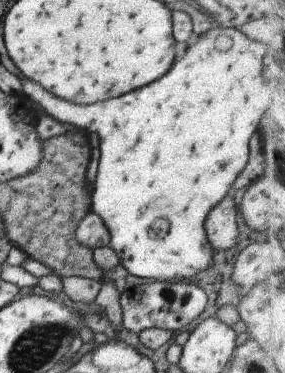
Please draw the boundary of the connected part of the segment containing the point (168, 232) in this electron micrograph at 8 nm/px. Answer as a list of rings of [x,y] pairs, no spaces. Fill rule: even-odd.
[[[215,27],[206,30],[200,35],[192,37],[193,40],[190,44],[180,47],[177,55],[174,57],[168,71],[148,85],[140,87],[112,99],[106,101],[96,102],[93,104],[71,104],[63,99],[54,98],[44,91],[42,87],[35,84],[34,81],[26,79],[24,76],[16,75],[20,79],[20,85],[22,85],[22,95],[26,95],[32,103],[36,103],[48,117],[52,117],[54,121],[58,123],[72,123],[78,128],[84,128],[94,139],[94,145],[98,145],[99,158],[96,169],[96,176],[94,179],[94,189],[90,193],[90,212],[96,213],[102,221],[102,225],[106,227],[108,235],[110,235],[110,241],[108,241],[108,247],[116,253],[116,257],[119,259],[120,265],[126,269],[127,273],[138,277],[138,279],[148,279],[152,281],[172,281],[176,282],[186,281],[188,277],[192,277],[198,273],[198,271],[204,271],[212,265],[212,249],[208,243],[206,234],[204,233],[204,217],[206,213],[228,193],[228,189],[232,187],[232,181],[236,179],[236,175],[240,173],[240,169],[246,165],[248,161],[248,141],[252,137],[252,133],[256,131],[258,127],[258,119],[264,111],[264,103],[268,103],[268,99],[264,99],[264,81],[262,81],[262,73],[260,73],[260,59],[264,59],[264,51],[266,51],[266,45],[256,43],[251,39],[248,39],[237,28],[223,28]],[[242,49],[256,49],[258,55],[244,55]]]

